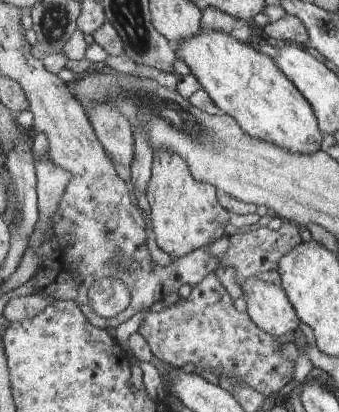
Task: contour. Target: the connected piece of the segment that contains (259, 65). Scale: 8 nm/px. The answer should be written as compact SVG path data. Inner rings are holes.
M205 29L181 41L174 49L178 59L185 62L209 93L215 106L234 118L245 134L275 143L291 153L309 154L320 148L322 137L315 112L270 56L226 32Z

